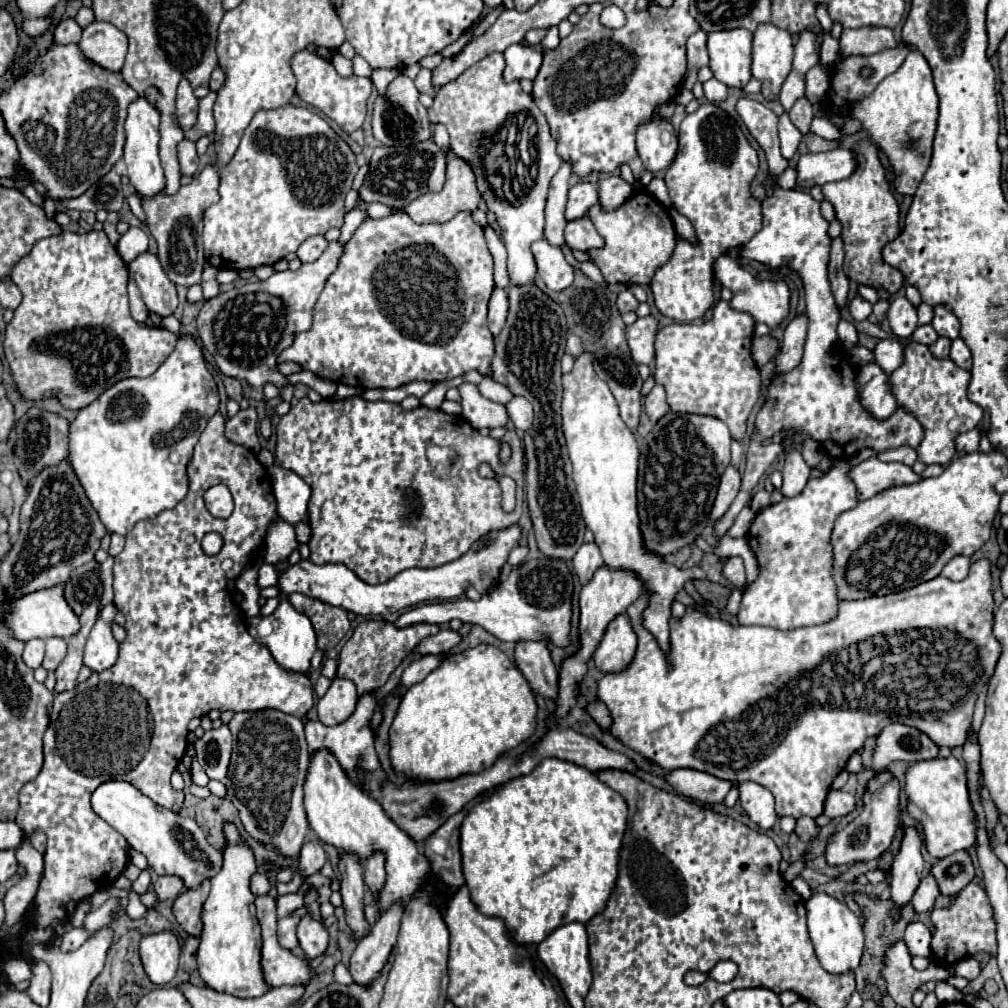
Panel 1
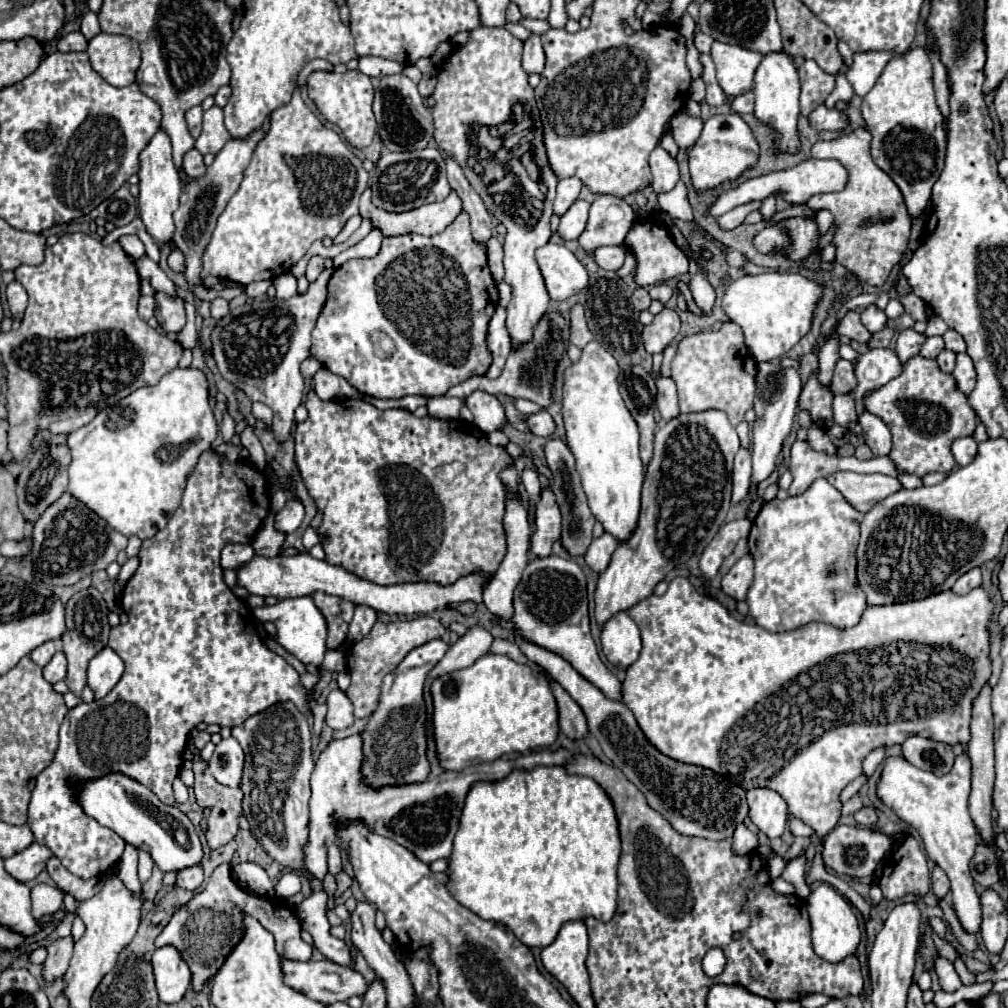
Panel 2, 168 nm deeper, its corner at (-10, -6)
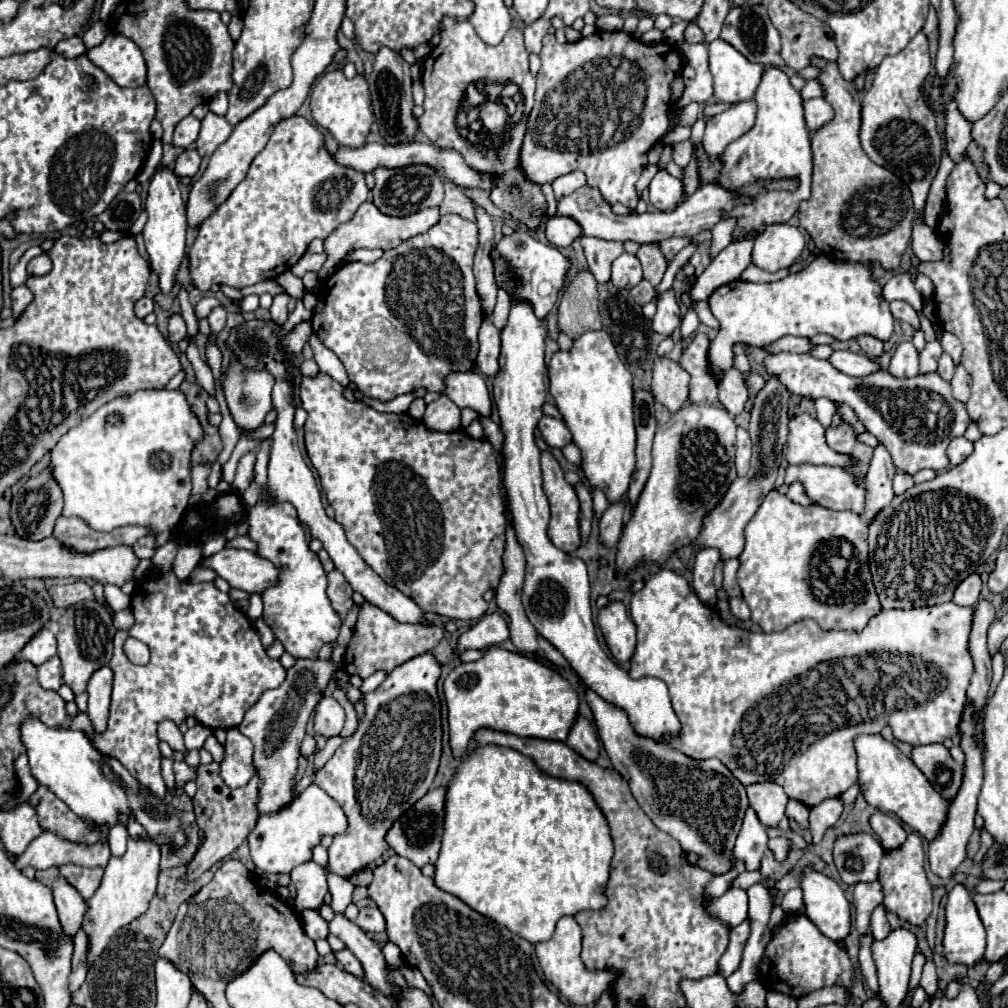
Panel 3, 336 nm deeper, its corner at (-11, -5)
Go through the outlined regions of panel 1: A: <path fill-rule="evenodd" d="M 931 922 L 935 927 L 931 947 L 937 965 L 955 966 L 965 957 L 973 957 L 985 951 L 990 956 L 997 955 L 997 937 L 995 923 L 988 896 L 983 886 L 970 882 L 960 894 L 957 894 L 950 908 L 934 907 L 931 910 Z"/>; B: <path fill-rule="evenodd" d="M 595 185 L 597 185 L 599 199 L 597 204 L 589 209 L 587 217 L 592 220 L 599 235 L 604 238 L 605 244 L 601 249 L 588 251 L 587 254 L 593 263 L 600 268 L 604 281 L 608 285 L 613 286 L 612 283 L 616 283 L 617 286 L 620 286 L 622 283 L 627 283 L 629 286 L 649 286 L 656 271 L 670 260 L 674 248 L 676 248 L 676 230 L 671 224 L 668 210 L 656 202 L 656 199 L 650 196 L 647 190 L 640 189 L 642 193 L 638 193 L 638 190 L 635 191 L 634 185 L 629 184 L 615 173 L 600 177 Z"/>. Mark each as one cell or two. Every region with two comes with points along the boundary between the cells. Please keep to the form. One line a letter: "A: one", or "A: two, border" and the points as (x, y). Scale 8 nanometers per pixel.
A: one
B: two, border (634, 190), (626, 200), (611, 211), (604, 211), (597, 203)

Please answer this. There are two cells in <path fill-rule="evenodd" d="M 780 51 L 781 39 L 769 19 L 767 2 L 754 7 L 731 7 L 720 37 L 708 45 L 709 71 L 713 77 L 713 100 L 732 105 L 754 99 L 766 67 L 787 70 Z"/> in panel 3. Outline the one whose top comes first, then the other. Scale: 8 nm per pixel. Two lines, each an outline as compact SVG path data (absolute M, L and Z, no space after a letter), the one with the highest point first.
M767 2L754 7L731 7L720 32L720 38L744 54L752 63L762 64L764 68L774 67L787 70L781 58L781 39L779 32L769 19Z
M720 37L708 45L708 61L709 71L713 77L713 100L732 105L754 99L765 69L762 64L750 62L744 54L733 48L731 44L724 42Z

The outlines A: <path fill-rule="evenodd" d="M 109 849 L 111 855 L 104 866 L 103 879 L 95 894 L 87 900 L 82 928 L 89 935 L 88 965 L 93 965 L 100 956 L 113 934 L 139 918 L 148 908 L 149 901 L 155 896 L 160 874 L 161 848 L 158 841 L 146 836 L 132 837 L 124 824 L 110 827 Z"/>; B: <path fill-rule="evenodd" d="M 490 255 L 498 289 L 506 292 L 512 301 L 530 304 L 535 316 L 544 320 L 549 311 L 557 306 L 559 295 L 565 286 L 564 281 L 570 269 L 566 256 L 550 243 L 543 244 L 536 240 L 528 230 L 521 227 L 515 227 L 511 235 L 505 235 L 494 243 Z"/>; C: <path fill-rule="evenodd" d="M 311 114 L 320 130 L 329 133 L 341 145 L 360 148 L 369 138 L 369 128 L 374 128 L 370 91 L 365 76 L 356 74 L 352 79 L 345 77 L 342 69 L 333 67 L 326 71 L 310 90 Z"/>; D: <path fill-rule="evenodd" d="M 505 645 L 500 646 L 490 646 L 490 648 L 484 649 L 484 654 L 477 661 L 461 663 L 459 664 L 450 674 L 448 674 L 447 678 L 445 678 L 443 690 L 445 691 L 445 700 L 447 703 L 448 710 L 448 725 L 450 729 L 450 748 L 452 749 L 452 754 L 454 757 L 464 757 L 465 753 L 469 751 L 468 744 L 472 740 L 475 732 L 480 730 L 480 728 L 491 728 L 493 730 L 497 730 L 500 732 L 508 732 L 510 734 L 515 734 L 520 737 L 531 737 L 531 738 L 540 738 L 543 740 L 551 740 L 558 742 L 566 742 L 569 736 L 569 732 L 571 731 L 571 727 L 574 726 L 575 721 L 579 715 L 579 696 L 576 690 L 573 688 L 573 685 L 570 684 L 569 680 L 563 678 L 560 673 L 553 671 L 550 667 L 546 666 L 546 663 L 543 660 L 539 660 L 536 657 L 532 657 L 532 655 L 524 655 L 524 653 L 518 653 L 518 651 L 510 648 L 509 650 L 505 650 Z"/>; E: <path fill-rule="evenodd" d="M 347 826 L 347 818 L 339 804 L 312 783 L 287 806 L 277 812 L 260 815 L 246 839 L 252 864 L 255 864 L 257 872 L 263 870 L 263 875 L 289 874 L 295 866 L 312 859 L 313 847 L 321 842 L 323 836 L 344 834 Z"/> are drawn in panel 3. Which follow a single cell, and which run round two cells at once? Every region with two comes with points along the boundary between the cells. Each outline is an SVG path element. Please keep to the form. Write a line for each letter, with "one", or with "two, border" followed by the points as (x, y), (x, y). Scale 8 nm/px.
A: two, border (130, 835), (126, 839), (126, 847), (122, 854), (112, 855)
B: one
C: one
D: one
E: one

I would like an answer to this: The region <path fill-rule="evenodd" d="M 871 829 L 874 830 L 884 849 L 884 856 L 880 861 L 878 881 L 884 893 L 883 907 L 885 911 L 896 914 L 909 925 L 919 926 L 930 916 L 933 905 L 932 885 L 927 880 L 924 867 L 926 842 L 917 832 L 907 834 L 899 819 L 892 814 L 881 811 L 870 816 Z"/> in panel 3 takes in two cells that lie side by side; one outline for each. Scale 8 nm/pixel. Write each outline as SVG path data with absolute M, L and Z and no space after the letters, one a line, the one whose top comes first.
M875 812L870 816L870 825L879 836L884 851L899 848L908 836L899 819L892 814Z
M914 831L908 834L903 843L899 848L884 851L884 856L881 858L878 881L884 893L882 905L886 913L892 912L909 925L919 926L926 922L933 905L932 885L927 880L924 867L927 858L926 842L917 831Z

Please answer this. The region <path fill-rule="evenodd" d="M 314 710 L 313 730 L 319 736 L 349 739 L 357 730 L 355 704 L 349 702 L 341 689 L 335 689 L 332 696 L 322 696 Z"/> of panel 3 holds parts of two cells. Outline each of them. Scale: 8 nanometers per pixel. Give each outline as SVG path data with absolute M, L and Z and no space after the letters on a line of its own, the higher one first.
M335 689L332 695L333 698L339 702L346 715L343 729L341 729L341 733L338 737L349 739L349 737L356 732L358 727L359 718L355 716L355 704L349 702L349 699L347 699L347 696L344 695L341 689Z
M322 696L317 704L313 730L319 736L338 737L346 719L345 711L332 696Z

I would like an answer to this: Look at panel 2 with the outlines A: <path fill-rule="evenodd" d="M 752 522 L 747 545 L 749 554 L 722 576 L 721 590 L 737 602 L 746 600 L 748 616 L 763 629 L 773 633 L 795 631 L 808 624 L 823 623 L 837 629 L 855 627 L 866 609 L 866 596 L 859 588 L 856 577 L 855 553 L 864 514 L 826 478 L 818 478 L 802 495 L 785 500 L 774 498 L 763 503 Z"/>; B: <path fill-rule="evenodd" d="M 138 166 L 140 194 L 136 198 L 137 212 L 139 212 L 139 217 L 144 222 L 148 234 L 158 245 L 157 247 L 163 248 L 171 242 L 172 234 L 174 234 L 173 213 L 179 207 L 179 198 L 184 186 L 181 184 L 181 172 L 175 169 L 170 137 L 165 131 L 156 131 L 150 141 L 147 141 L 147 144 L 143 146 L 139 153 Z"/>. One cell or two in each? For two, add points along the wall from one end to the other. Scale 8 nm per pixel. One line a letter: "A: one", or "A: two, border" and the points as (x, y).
A: two, border (748, 554), (753, 561), (753, 579), (745, 599)
B: one

